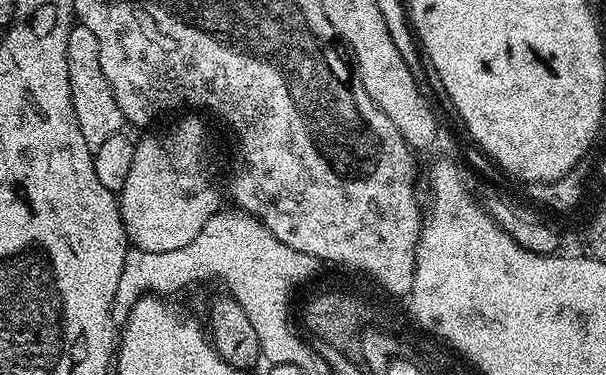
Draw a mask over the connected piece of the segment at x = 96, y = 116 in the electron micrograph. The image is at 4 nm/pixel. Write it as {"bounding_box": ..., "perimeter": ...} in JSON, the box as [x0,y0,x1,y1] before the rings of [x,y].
{"bounding_box":[67,25,125,149],"perimeter":[[[74,25],[69,31],[67,69],[75,121],[79,121],[83,141],[90,149],[96,149],[99,145],[103,145],[103,141],[107,141],[107,137],[116,135],[122,130],[125,118],[111,93],[111,85],[107,85],[103,77],[103,69],[99,69],[99,41],[95,41],[95,33],[91,33],[91,29]]]}

